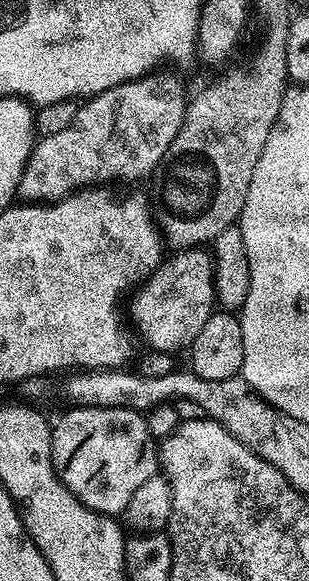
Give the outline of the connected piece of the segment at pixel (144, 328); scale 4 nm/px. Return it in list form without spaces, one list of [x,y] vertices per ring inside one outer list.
[[[205,248],[177,250],[174,258],[166,257],[150,278],[132,291],[129,318],[148,349],[170,352],[184,351],[193,345],[203,324],[215,313],[213,289],[214,261]]]

